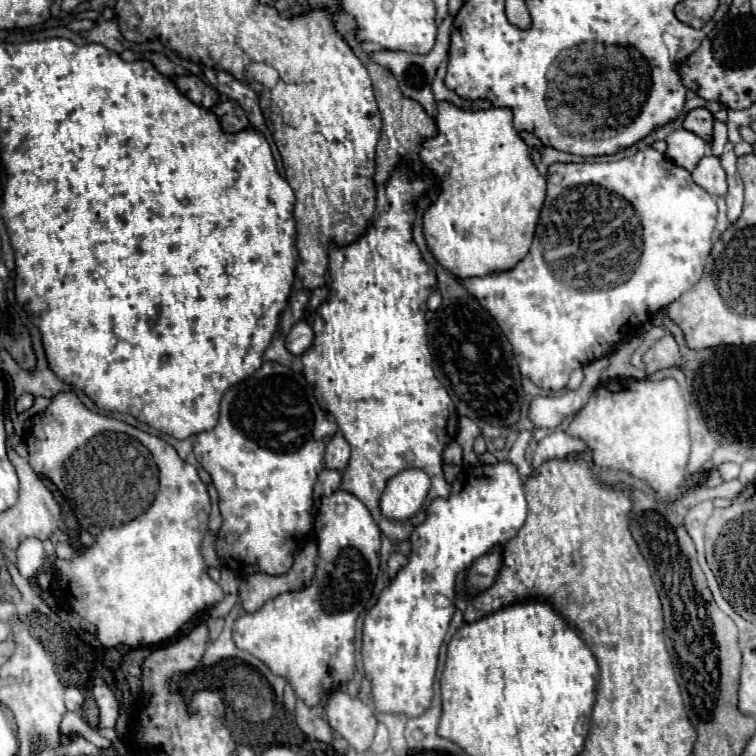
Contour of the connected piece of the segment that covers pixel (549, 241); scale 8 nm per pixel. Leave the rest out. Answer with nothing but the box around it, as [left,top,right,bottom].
[463,148,717,390]

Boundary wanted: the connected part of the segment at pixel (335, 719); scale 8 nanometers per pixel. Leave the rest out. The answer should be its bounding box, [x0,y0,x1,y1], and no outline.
[325,690,377,752]

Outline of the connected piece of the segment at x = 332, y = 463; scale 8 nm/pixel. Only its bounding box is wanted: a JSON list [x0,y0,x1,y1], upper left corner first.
[325,432,351,472]

